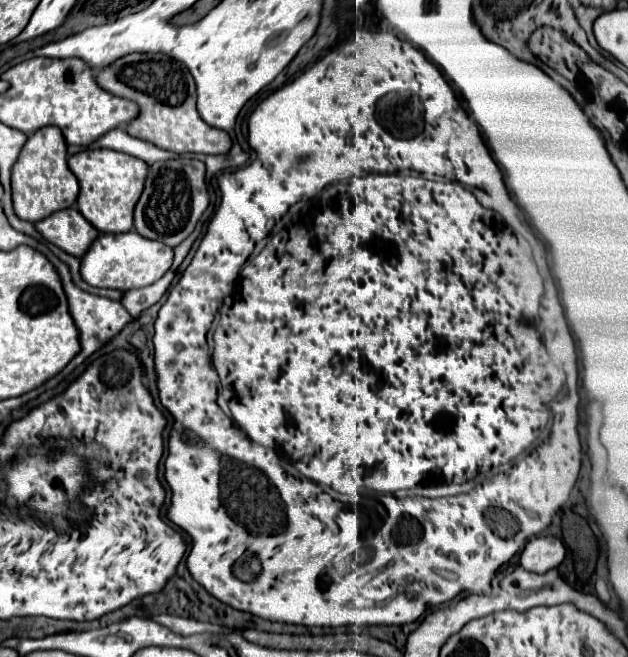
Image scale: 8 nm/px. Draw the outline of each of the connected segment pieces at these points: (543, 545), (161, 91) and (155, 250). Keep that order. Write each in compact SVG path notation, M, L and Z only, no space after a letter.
M534 537L526 543L522 555L520 555L520 565L526 571L534 573L546 573L548 569L554 569L562 563L566 555L566 549L560 539L556 537Z
M132 53L126 55L96 75L102 89L112 95L132 99L140 107L140 115L128 123L128 133L150 141L172 153L206 153L224 155L232 147L226 131L206 125L196 111L196 85L190 71L168 55L162 53Z
M128 231L122 235L102 233L92 243L88 253L82 257L80 273L82 273L82 279L94 287L108 287L108 289L120 289L120 291L140 289L158 281L172 267L172 257L174 257L172 247L160 241L144 239L136 231Z

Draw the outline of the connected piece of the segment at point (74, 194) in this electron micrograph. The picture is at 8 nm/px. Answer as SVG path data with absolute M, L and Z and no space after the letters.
M42 127L32 133L12 167L12 201L20 219L38 223L40 219L68 209L78 199L78 179L68 167L66 141L58 127Z

